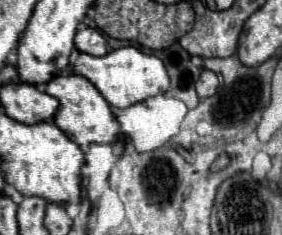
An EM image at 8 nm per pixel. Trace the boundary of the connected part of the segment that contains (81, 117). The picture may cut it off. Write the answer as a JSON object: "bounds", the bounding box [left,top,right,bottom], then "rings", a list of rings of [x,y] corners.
{"bounds":[45,74,121,150],"rings":[[[69,74],[69,76],[55,76],[47,86],[45,92],[59,100],[59,112],[55,116],[55,124],[83,150],[89,150],[89,144],[115,144],[121,134],[121,124],[113,114],[109,102],[101,96],[101,92],[83,76]]]}

